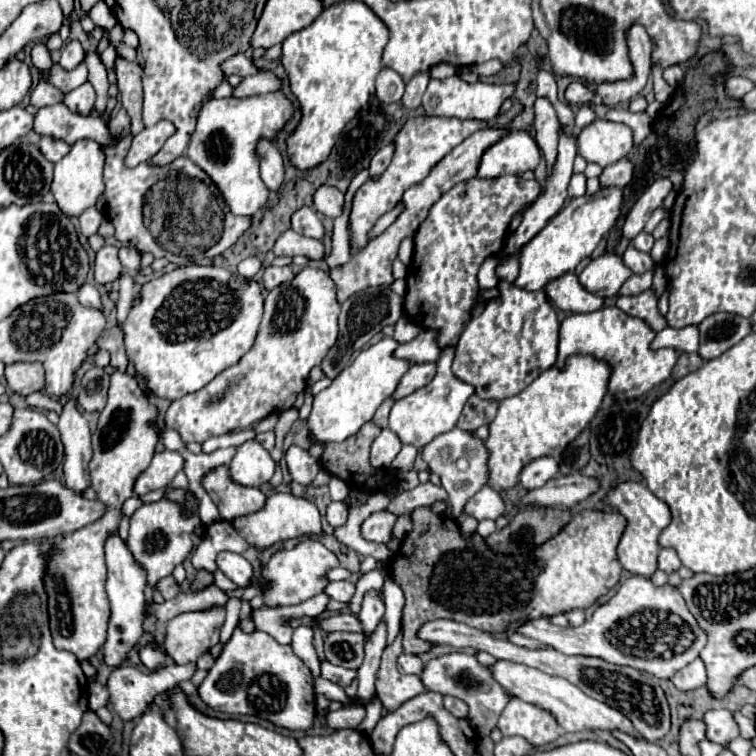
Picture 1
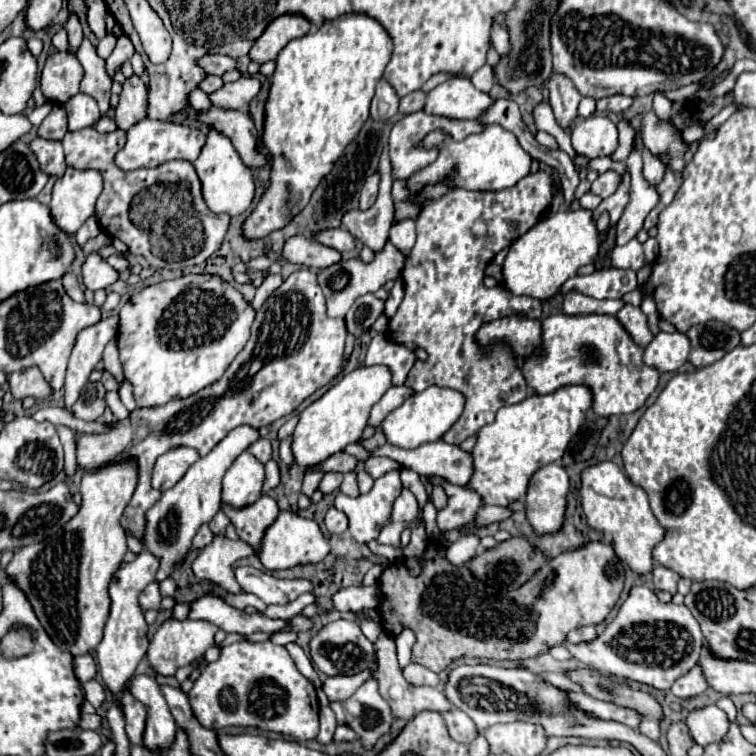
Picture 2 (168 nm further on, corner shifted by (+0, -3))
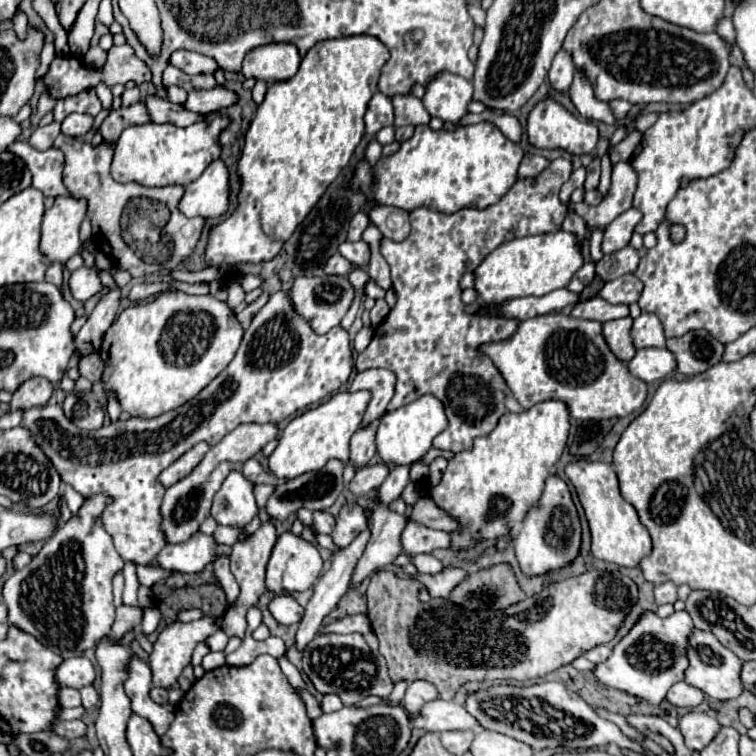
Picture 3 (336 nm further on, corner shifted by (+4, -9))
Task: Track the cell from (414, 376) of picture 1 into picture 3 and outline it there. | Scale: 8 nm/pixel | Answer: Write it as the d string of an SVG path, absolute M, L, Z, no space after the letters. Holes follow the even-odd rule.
M381 417L365 427L359 427L351 437L351 463L357 467L367 465L367 461L375 455L375 431L379 427L379 421Z

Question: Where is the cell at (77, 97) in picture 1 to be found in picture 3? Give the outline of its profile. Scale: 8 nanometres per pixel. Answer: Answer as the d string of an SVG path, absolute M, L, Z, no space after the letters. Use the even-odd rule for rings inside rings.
M71 113L65 117L65 121L61 123L61 133L63 135L85 135L87 131L91 131L93 127L93 117L87 113Z

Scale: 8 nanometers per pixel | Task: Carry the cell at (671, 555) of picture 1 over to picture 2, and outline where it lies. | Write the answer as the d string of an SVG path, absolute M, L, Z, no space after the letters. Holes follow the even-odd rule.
M657 565L655 569L653 569L653 585L655 585L655 589L659 589L659 591L669 591L671 595L675 595L677 593L677 581L679 581L681 577L675 573L675 571L671 571L671 569L665 569L665 567L661 567L661 565Z

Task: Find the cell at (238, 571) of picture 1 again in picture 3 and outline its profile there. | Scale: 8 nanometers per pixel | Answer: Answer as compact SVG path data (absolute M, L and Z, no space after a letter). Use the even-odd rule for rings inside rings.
M287 593L275 595L269 601L269 613L283 625L291 625L291 623L299 623L303 617L303 607Z

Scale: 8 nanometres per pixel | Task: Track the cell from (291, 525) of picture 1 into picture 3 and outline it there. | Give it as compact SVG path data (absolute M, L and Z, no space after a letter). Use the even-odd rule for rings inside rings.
M287 531L287 533L279 535L279 539L277 539L277 543L273 547L273 553L269 557L267 577L265 577L267 589L273 591L273 593L305 591L317 581L317 577L321 575L321 567L323 567L323 559L321 559L317 547L313 543L305 541L303 537L293 535L291 531Z

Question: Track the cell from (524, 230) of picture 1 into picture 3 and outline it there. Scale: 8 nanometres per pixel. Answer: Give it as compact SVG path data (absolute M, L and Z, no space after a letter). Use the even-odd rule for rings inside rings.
M559 51L551 63L551 69L549 69L549 83L551 83L551 89L563 93L563 95L569 95L571 91L571 83L573 83L573 75L575 75L575 67L571 63L571 57L567 51Z

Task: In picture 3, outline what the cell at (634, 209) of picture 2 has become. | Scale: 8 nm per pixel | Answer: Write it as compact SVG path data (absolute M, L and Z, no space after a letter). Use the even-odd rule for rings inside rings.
M631 207L627 211L623 211L613 223L609 223L605 227L605 237L603 237L603 245L601 245L603 253L615 253L615 251L627 247L629 239L633 235L633 229L641 221L641 217L643 217L641 209Z

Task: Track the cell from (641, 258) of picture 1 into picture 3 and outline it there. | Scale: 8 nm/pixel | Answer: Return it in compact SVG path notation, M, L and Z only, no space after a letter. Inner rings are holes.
M627 245L611 255L605 255L597 263L597 273L603 277L603 281L611 281L625 273L633 273L637 265L639 265L639 253L631 245Z

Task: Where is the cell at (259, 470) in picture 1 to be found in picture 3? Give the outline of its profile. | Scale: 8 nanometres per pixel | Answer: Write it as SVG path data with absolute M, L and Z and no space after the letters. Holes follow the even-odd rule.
M231 471L213 499L213 519L219 525L243 527L257 515L253 483L241 471Z

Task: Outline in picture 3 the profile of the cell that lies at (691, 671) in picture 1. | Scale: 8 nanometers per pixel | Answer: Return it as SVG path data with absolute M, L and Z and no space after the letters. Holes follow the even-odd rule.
M685 681L675 683L675 685L669 689L669 693L667 693L667 701L669 701L671 705L675 705L675 707L687 707L687 709L697 707L697 705L703 701L703 697L705 697L703 691L691 687L691 685L685 683Z

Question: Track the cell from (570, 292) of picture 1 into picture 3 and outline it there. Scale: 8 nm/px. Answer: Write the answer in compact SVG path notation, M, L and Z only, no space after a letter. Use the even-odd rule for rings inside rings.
M593 297L587 301L579 301L573 311L573 317L577 319L595 319L599 323L611 321L611 319L621 319L629 315L629 307L627 305L611 305L607 301L603 301L601 297Z

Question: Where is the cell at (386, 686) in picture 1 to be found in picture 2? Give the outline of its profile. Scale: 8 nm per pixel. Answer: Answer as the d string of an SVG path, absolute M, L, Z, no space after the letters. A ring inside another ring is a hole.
M385 631L379 635L379 639L375 641L377 647L377 663L379 663L379 671L377 671L377 681L379 681L379 693L383 695L383 699L391 705L393 715L401 717L405 721L413 719L419 711L439 711L439 713L447 713L453 709L453 705L449 703L449 699L435 687L413 687L411 683L405 681L401 667L397 665L397 653L395 653L395 639L391 635L387 635Z

